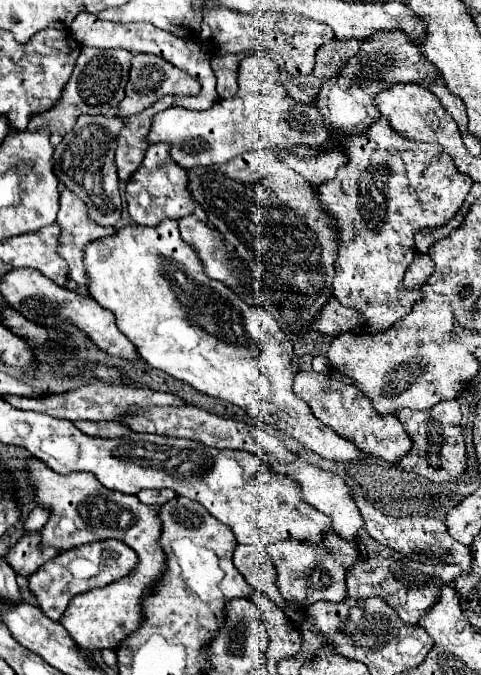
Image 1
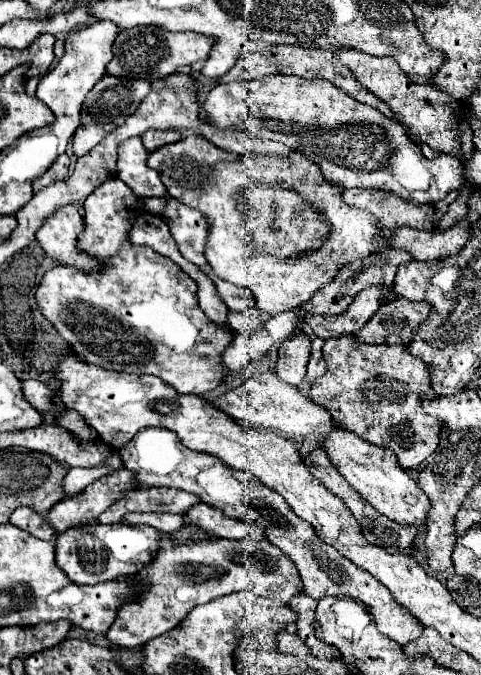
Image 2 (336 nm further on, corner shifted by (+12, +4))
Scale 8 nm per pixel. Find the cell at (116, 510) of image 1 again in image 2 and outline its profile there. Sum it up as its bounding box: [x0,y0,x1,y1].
[104,537,304,649]

